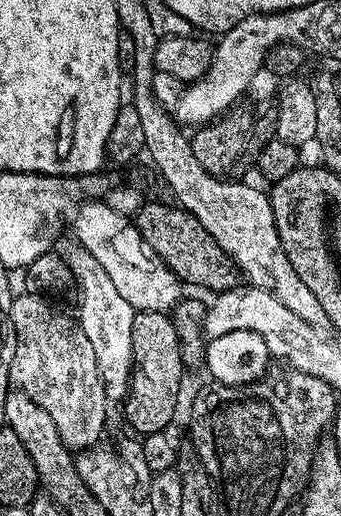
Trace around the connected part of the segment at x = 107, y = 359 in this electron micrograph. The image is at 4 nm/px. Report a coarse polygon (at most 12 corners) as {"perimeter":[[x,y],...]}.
{"perimeter":[[99,265],[80,325],[107,397],[129,393],[136,311]]}

